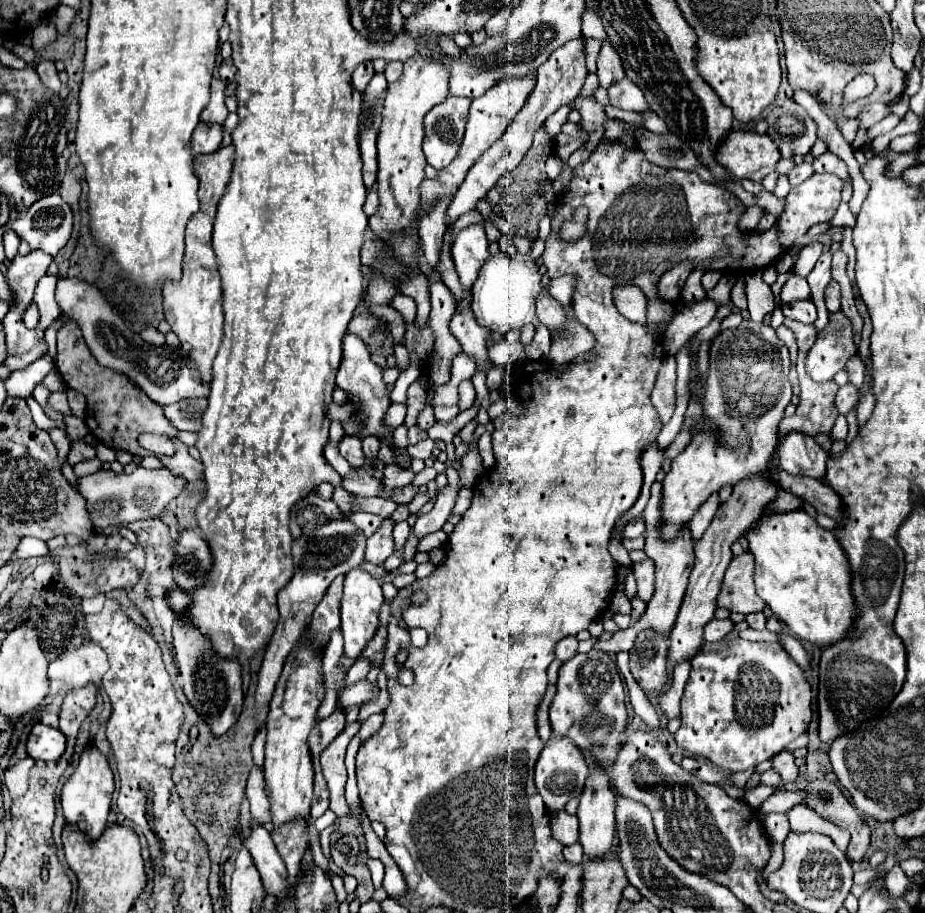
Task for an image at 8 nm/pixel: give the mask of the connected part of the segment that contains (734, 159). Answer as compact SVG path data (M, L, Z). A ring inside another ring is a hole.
M729 132L725 142L717 150L717 160L735 176L743 178L759 178L759 170L763 170L763 178L775 170L781 152L769 136L759 136L757 132Z

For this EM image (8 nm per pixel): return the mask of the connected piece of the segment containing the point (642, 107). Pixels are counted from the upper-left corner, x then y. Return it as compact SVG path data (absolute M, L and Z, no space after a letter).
M629 78L619 80L617 84L611 84L607 90L609 102L615 108L621 110L633 110L633 112L645 112L649 106L643 98L641 88L637 88L637 84L633 84Z

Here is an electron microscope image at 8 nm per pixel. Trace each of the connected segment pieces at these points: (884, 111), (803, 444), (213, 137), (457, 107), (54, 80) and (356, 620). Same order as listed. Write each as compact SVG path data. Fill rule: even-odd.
M873 102L869 104L861 114L859 114L859 120L861 120L861 126L863 128L871 128L873 124L877 124L879 120L883 120L885 116L891 114L891 108L887 104L881 104L881 102Z
M799 432L787 434L779 444L779 458L781 468L791 476L809 476L815 480L825 478L827 452L817 446L811 436Z
M201 122L193 132L191 148L193 148L193 158L199 154L215 152L217 148L221 148L221 126Z
M447 96L445 102L437 104L437 110L431 110L425 116L423 152L427 156L427 164L435 170L445 168L457 156L457 148L465 134L469 104L469 98Z
M41 60L35 68L37 68L37 74L39 74L41 82L43 82L49 90L59 92L59 88L61 88L61 80L59 80L59 72L57 72L53 60Z
M353 568L345 574L343 584L343 598L341 598L341 632L345 636L345 654L355 660L359 652L365 648L365 644L373 638L377 626L379 626L379 610L383 606L385 598L381 592L381 582L373 578L369 572L361 568Z

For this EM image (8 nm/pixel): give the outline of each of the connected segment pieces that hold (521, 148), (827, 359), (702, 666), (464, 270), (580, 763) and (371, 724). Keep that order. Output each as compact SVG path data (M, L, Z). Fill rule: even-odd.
M583 38L571 40L563 48L557 48L551 54L551 58L545 64L539 66L539 70L537 70L537 86L535 86L533 94L529 96L529 100L523 106L523 110L509 124L507 132L469 170L465 182L461 184L461 188L457 190L457 194L453 196L453 202L451 202L449 210L447 210L447 224L451 224L453 220L457 220L459 214L465 214L465 212L473 210L477 206L477 202L487 196L487 192L495 186L495 182L507 170L513 170L515 166L521 164L523 156L527 154L527 150L529 150L529 146L533 142L533 134L543 126L543 122L545 122L547 116L551 116L561 106L573 102L577 98L577 94L583 88L585 76L587 76L587 66L585 66L585 44L583 44Z
M839 312L829 316L831 324L819 332L817 342L807 354L807 374L815 382L833 380L833 376L845 368L845 362L857 354L853 344L851 322ZM839 328L839 330L833 330Z
M737 640L735 644L705 642L691 664L691 676L681 698L681 728L675 734L679 748L707 758L725 772L741 772L763 760L771 760L807 730L811 722L811 688L781 644Z
M471 224L457 234L457 238L451 246L451 254L453 254L455 268L459 272L463 286L469 288L473 284L473 280L477 280L479 268L489 258L487 244L489 242L487 242L483 224Z
M551 736L551 740L545 742L545 748L535 764L535 786L537 786L545 806L551 812L559 812L571 798L581 796L583 782L587 778L587 770L589 770L589 766L585 762L581 750L571 740L565 740L565 736Z
M375 714L375 716L369 716L365 722L361 722L361 730L359 730L359 736L361 740L367 740L369 736L373 736L383 724L383 714Z

